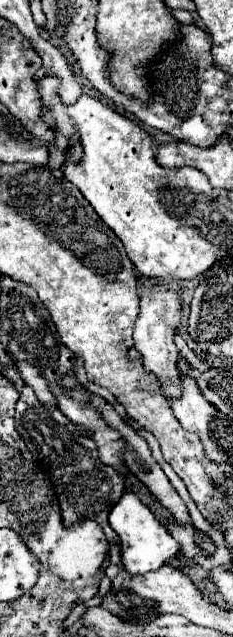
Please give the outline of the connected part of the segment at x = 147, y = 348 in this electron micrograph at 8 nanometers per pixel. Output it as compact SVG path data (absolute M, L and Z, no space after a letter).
M143 278L141 280L141 312L139 312L139 318L137 318L137 324L135 324L133 340L135 340L137 352L143 356L145 370L159 380L161 394L169 400L181 398L181 384L179 384L181 376L179 376L179 370L177 370L179 350L173 342L173 336L177 334L179 318L181 318L179 294L167 290L157 280Z

